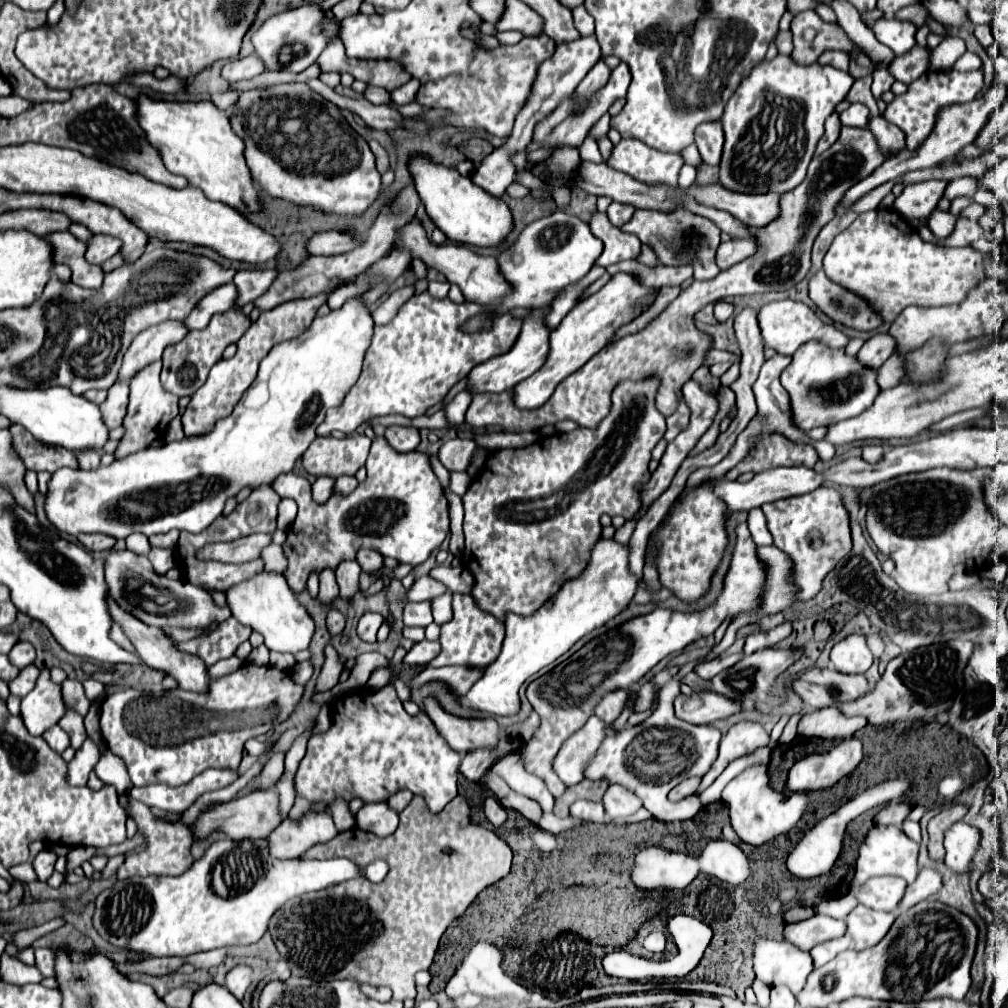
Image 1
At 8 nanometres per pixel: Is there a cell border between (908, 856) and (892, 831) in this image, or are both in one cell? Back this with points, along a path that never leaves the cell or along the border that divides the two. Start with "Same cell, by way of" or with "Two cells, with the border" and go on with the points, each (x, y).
Same cell, by way of (897, 844)

